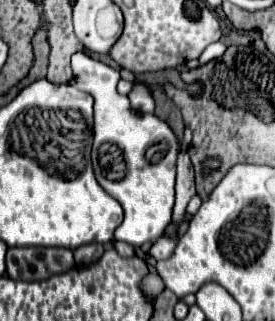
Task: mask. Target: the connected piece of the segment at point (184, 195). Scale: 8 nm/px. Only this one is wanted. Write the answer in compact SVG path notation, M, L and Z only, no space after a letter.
M181 152L177 158L177 198L175 198L175 208L173 208L172 222L177 228L183 224L185 208L195 194L195 172L193 164L189 160L187 152Z

